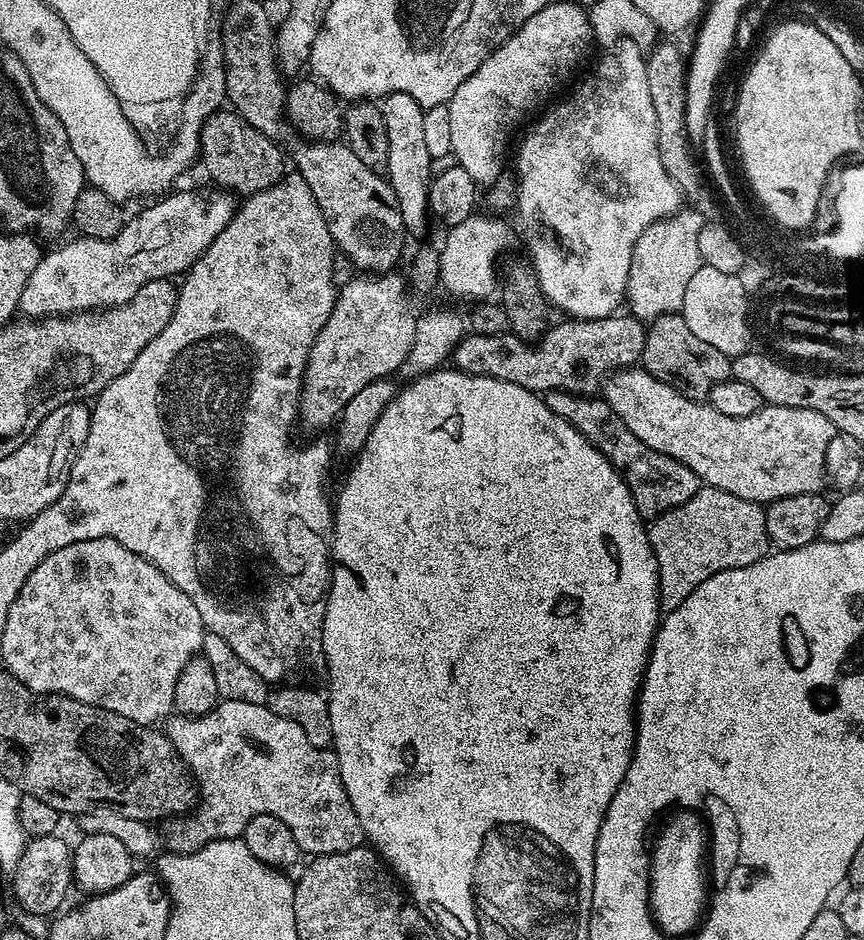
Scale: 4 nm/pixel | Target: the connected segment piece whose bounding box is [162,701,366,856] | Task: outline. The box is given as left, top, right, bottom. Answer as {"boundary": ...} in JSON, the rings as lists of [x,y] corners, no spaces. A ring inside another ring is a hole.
{"boundary":[[[249,702],[225,703],[219,707],[218,718],[213,721],[212,734],[214,734],[213,742],[206,743],[204,751],[198,756],[199,761],[207,766],[198,792],[199,800],[195,805],[194,810],[179,817],[172,818],[167,821],[168,829],[162,832],[163,839],[166,841],[167,847],[173,852],[193,852],[202,846],[206,846],[211,840],[235,840],[243,837],[247,823],[250,822],[255,815],[273,815],[279,821],[284,822],[290,829],[290,834],[294,835],[294,840],[297,842],[301,853],[308,856],[324,856],[326,853],[345,853],[346,850],[356,849],[361,847],[366,840],[362,824],[358,819],[358,814],[354,811],[354,806],[350,804],[349,795],[346,794],[345,787],[342,786],[341,772],[338,770],[337,756],[333,749],[320,748],[311,745],[307,741],[306,734],[302,731],[302,726],[296,722],[292,722],[288,718],[282,718],[278,714],[274,714],[265,705],[254,705]]]}

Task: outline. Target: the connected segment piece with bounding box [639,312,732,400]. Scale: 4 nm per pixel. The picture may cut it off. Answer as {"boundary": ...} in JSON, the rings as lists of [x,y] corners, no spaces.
{"boundary":[[[675,312],[667,313],[651,321],[646,328],[646,342],[639,363],[650,374],[660,380],[667,380],[672,387],[680,389],[692,400],[707,397],[708,391],[718,386],[720,380],[727,380],[732,374],[732,360],[722,350],[702,342],[690,330],[687,319]]]}

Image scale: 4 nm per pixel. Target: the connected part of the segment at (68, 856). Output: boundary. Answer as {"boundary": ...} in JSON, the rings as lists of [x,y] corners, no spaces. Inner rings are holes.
{"boundary":[[[60,834],[33,836],[25,843],[24,853],[20,855],[16,871],[11,873],[10,880],[17,902],[28,911],[29,917],[48,918],[65,907],[64,899],[67,898],[68,891],[73,891],[74,888],[72,853],[70,844]]]}

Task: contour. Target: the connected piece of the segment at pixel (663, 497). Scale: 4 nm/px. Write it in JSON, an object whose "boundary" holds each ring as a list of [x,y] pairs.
{"boundary":[[[550,390],[543,393],[543,402],[564,420],[565,425],[585,440],[589,440],[605,458],[614,465],[621,478],[626,482],[630,494],[634,498],[634,506],[645,521],[651,522],[666,510],[674,510],[674,506],[682,506],[682,502],[690,502],[694,494],[702,486],[702,481],[690,466],[662,454],[658,450],[650,450],[642,438],[630,431],[630,426],[622,422],[613,412],[608,401],[596,394],[578,396],[566,390]]]}

